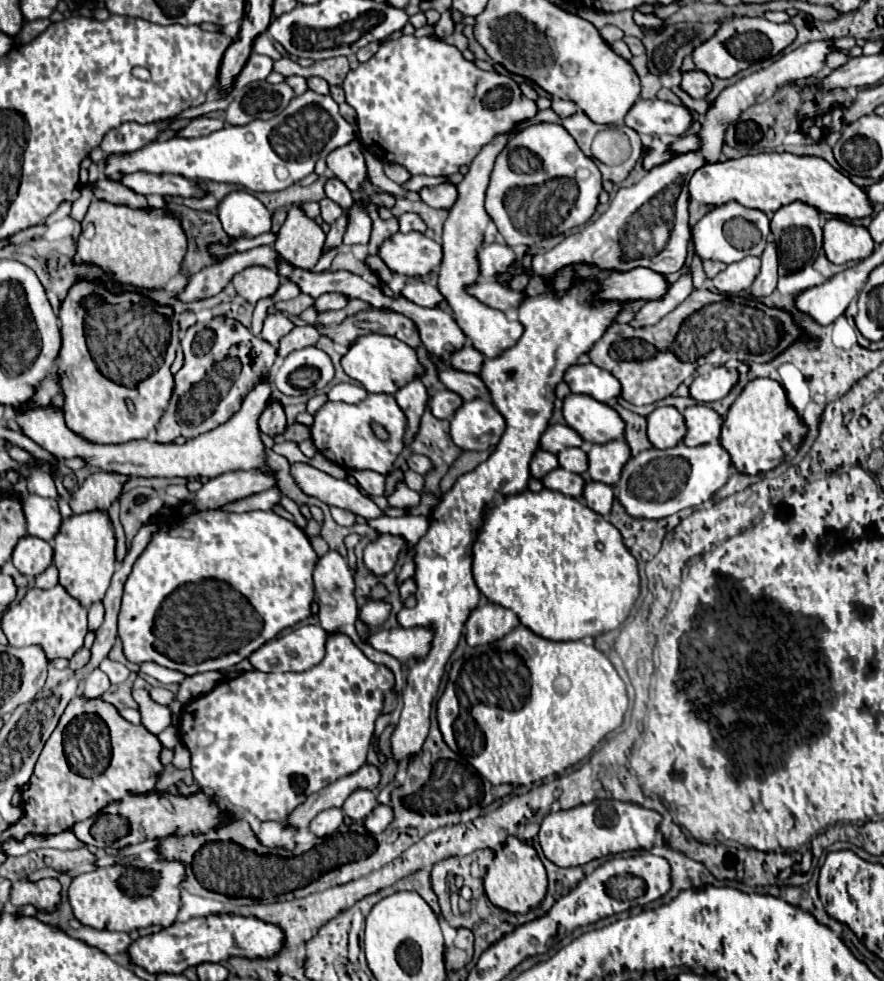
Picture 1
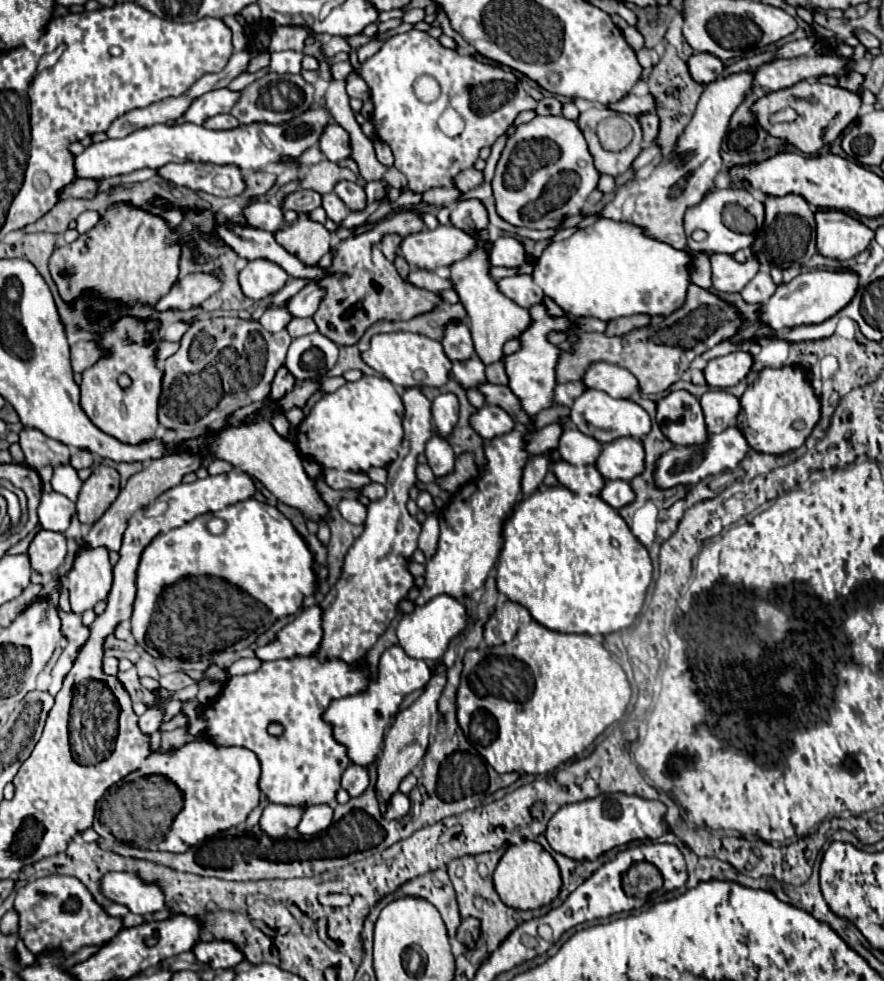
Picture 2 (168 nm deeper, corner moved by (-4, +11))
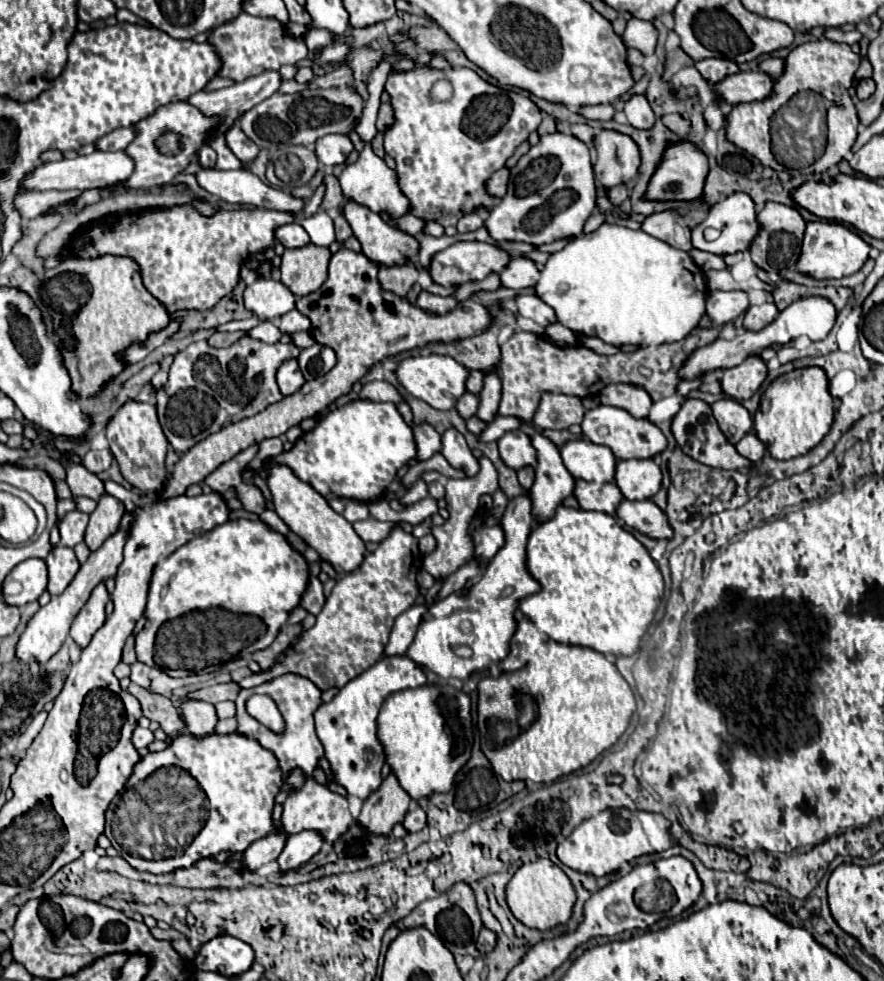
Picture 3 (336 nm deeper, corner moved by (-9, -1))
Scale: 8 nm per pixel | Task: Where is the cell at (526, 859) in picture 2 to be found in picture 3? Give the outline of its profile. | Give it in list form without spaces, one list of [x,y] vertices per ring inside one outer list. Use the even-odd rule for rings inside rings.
[[[537,859],[533,863],[521,865],[507,883],[505,895],[511,913],[527,927],[541,931],[551,929],[557,923],[565,923],[571,917],[571,909],[575,905],[575,891],[571,887],[571,881],[561,871],[561,867],[557,867],[549,859]]]

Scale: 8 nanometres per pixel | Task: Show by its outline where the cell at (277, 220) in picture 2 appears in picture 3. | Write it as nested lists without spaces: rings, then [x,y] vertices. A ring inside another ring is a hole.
[[[299,223],[281,225],[275,229],[275,239],[283,243],[283,247],[303,247],[309,243],[309,235]]]

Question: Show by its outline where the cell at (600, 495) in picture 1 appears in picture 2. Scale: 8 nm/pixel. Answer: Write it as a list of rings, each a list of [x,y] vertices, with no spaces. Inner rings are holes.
[[[606,481],[600,497],[612,505],[614,509],[616,507],[624,507],[628,503],[632,503],[636,499],[636,493],[632,491],[630,483],[622,483],[622,481]]]

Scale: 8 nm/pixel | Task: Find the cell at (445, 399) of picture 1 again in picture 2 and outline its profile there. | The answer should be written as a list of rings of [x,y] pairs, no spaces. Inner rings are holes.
[[[452,393],[438,395],[432,401],[432,419],[436,425],[436,435],[442,439],[450,437],[450,431],[458,423],[458,399]]]

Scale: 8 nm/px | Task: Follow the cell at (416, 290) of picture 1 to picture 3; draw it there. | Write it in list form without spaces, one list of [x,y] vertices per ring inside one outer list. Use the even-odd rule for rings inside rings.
[[[421,291],[417,297],[417,305],[429,313],[447,313],[457,307],[455,297],[441,297],[441,295],[431,295],[427,291]]]

